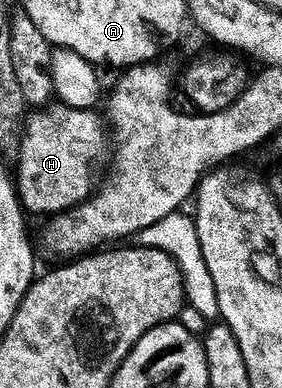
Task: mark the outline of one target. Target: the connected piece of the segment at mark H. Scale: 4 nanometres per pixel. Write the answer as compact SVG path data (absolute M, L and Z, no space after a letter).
M52 104L36 109L26 119L17 159L17 189L28 215L58 216L91 197L97 186L95 169L109 154L109 130L104 119L97 115L95 110Z

